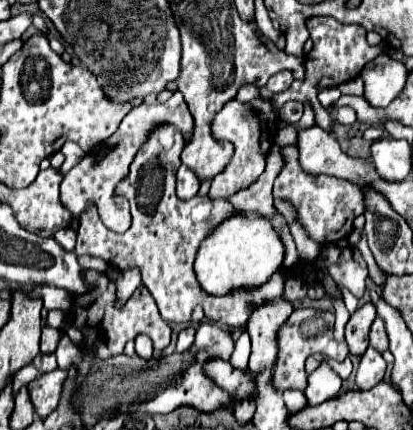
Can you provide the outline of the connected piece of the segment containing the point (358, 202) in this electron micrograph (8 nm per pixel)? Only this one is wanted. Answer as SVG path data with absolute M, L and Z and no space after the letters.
M285 146L283 150L285 166L281 174L275 178L273 196L289 200L297 210L297 222L305 228L311 240L319 244L329 244L343 240L353 230L353 218L363 214L363 194L361 188L351 184L349 180L339 180L335 176L311 176L299 168L297 148Z

